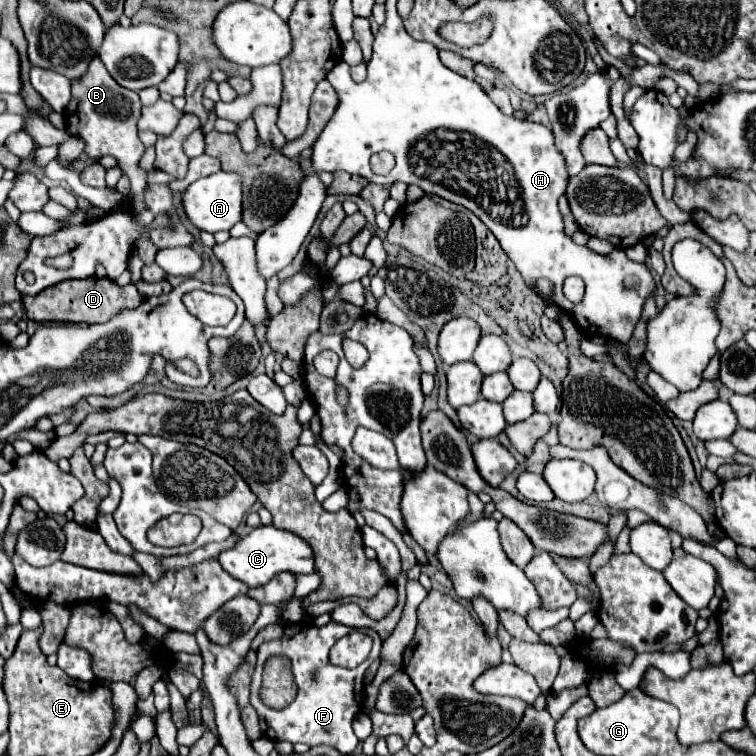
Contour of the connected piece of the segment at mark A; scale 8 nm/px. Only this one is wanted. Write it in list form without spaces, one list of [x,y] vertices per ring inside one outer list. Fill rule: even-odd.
[[[218,171],[214,175],[194,181],[184,191],[184,211],[188,219],[208,233],[230,231],[236,223],[242,221],[242,177],[234,171]]]

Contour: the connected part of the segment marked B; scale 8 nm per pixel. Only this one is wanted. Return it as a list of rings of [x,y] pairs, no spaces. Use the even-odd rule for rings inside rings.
[[[98,57],[92,59],[88,73],[78,83],[72,83],[72,101],[64,111],[66,129],[72,135],[82,137],[86,141],[86,149],[84,149],[86,155],[96,159],[104,155],[112,155],[118,159],[120,169],[128,175],[132,183],[128,199],[134,209],[142,207],[142,191],[146,189],[146,171],[140,167],[140,157],[146,147],[138,139],[138,129],[136,129],[140,111],[142,111],[142,103],[138,93],[118,85],[110,77],[106,67],[102,67],[102,61]]]

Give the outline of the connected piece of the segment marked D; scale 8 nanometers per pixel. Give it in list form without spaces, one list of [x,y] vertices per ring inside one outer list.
[[[98,277],[62,281],[38,295],[22,297],[28,319],[34,319],[38,323],[60,321],[60,323],[82,323],[82,325],[106,323],[108,319],[112,319],[116,313],[120,313],[124,309],[136,309],[138,305],[142,305],[142,301],[144,301],[144,297],[138,293],[136,285],[130,283],[126,287],[118,287],[110,279],[98,279]]]

